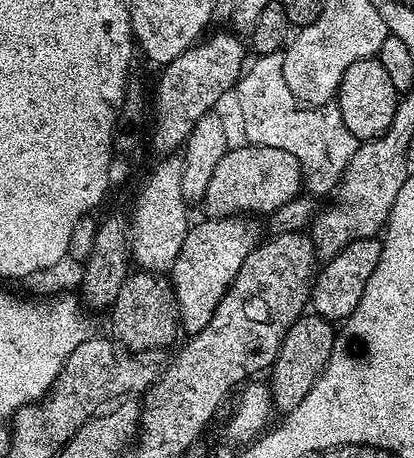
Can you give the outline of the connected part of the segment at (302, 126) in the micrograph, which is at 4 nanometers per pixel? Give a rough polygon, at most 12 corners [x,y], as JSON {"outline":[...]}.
{"outline":[[283,54],[235,84],[243,134],[300,162],[306,193],[343,181],[357,139],[338,105],[298,102]]}

